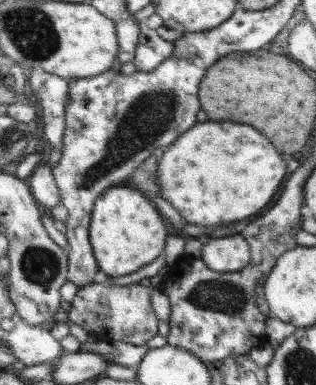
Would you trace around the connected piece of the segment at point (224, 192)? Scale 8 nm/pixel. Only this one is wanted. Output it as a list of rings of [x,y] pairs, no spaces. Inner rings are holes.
[[[198,122],[188,132],[184,132],[166,152],[166,158],[158,164],[158,186],[162,198],[172,202],[172,206],[190,222],[190,224],[216,228],[222,224],[232,224],[236,220],[248,218],[272,200],[278,186],[286,174],[286,162],[276,152],[276,148],[252,126],[234,124],[234,122]]]

